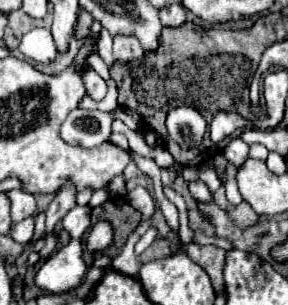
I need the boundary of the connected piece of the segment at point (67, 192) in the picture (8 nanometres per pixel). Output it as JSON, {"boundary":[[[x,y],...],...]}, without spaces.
{"boundary":[[[67,182],[59,192],[57,196],[53,198],[53,202],[49,204],[47,208],[47,220],[45,220],[45,232],[47,234],[53,234],[55,232],[55,226],[57,222],[61,222],[61,218],[71,210],[75,208],[75,188],[71,182]]]}

